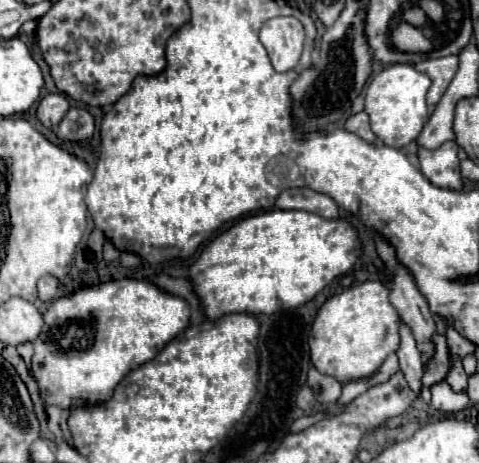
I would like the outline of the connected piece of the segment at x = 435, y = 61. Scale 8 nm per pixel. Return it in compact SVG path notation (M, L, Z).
M445 56L445 58L427 58L415 66L419 72L425 72L433 84L431 90L427 92L427 104L435 106L441 96L445 94L449 82L453 80L457 72L457 56Z

